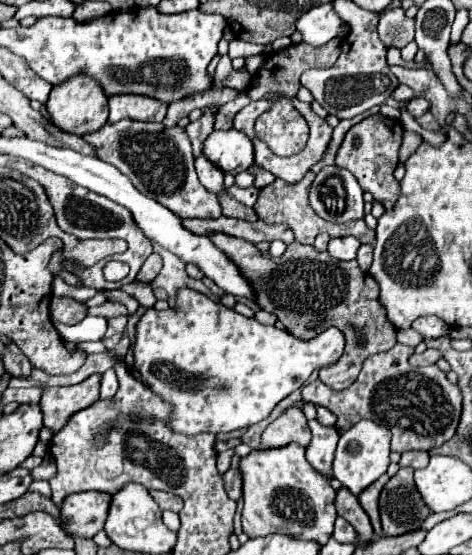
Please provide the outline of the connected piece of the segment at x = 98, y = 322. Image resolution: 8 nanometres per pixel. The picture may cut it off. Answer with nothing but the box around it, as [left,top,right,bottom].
[55,316,107,342]

